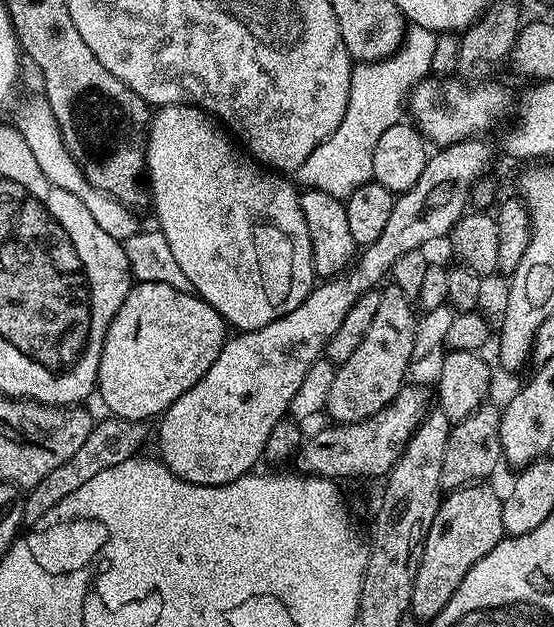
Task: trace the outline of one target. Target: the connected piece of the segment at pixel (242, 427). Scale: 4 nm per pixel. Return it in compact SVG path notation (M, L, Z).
M483 138L462 140L432 151L425 162L421 178L413 183L410 190L396 195L393 214L389 214L389 222L385 225L381 238L366 245L354 257L353 263L346 271L324 279L311 289L305 302L301 302L297 310L289 310L289 314L285 314L280 320L269 322L252 332L240 331L232 335L223 345L221 354L217 354L217 362L213 362L206 374L189 390L185 390L185 394L181 394L181 398L177 398L177 402L173 402L173 406L169 406L158 421L158 455L166 468L177 478L201 486L228 484L248 475L254 469L251 467L263 460L269 430L273 430L273 426L277 426L277 422L288 415L293 394L297 394L305 374L309 374L309 366L313 366L313 362L324 355L328 342L337 334L341 322L345 322L345 314L349 314L351 307L366 292L384 283L393 262L397 262L401 254L423 248L430 240L439 240L442 236L444 239L450 233L455 223L468 211L471 190L475 183L484 179L486 172L483 171L490 164L491 148Z

